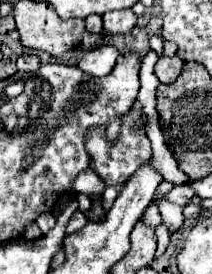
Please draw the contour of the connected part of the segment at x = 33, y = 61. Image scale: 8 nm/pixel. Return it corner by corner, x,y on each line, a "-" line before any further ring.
19,55
17,57
17,69
25,71
25,73
35,73
39,69
39,57
37,55

